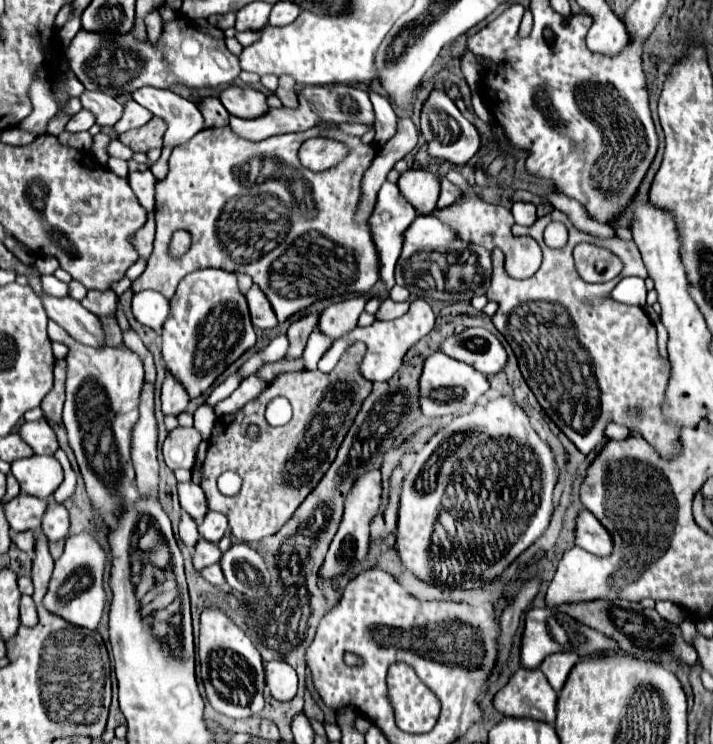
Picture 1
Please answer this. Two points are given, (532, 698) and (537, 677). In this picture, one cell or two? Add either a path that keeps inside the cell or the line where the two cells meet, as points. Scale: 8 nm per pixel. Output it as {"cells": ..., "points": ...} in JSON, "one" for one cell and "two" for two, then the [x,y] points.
{"cells":"one","points":[[528,689]]}

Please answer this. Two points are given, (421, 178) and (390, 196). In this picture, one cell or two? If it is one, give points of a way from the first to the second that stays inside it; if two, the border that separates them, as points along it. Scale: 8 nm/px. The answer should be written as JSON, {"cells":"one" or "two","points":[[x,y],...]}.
{"cells":"two","points":[[397,184],[401,194],[413,205],[418,215]]}

